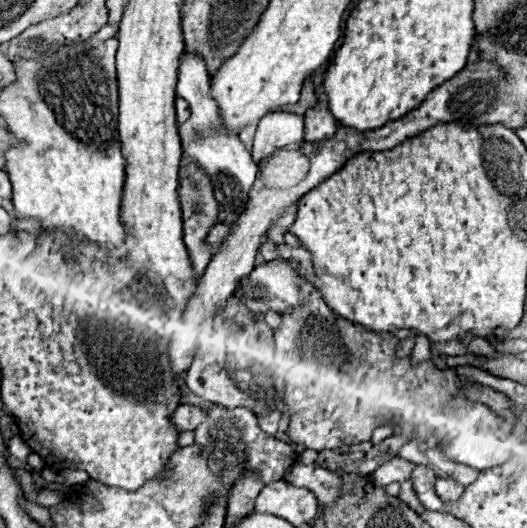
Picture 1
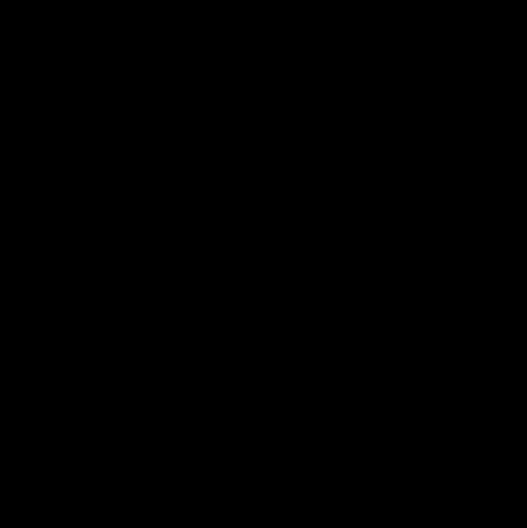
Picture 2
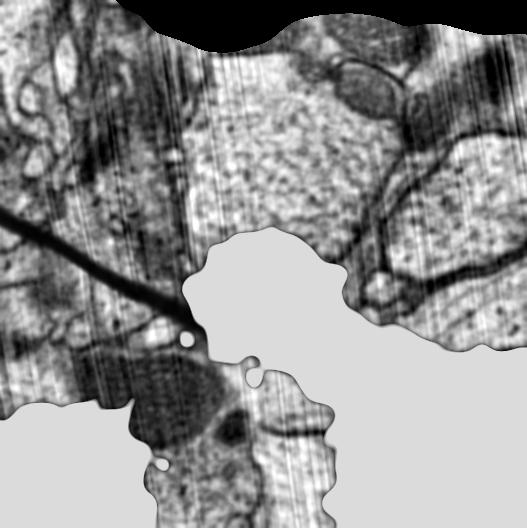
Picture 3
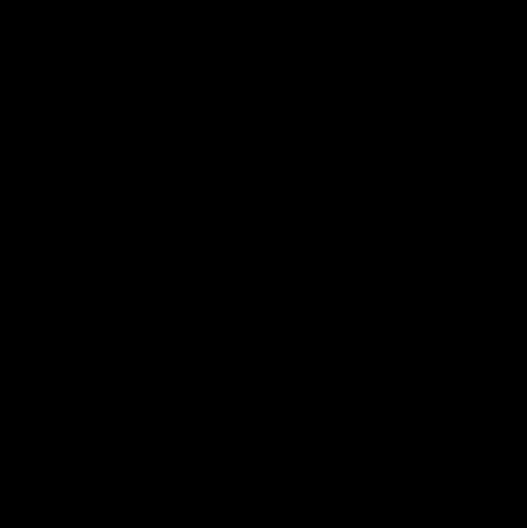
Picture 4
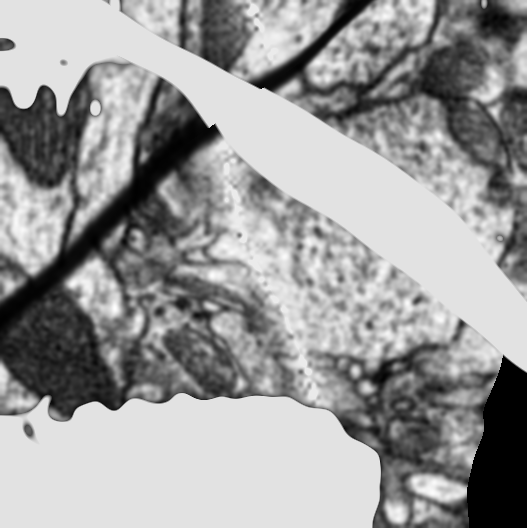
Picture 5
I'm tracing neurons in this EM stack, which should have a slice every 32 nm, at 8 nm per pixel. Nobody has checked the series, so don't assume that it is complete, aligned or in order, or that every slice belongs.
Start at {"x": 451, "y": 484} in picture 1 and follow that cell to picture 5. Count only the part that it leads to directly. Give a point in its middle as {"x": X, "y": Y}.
{"x": 396, "y": 505}

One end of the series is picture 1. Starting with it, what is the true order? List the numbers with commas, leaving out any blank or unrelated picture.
1, 3, 5

